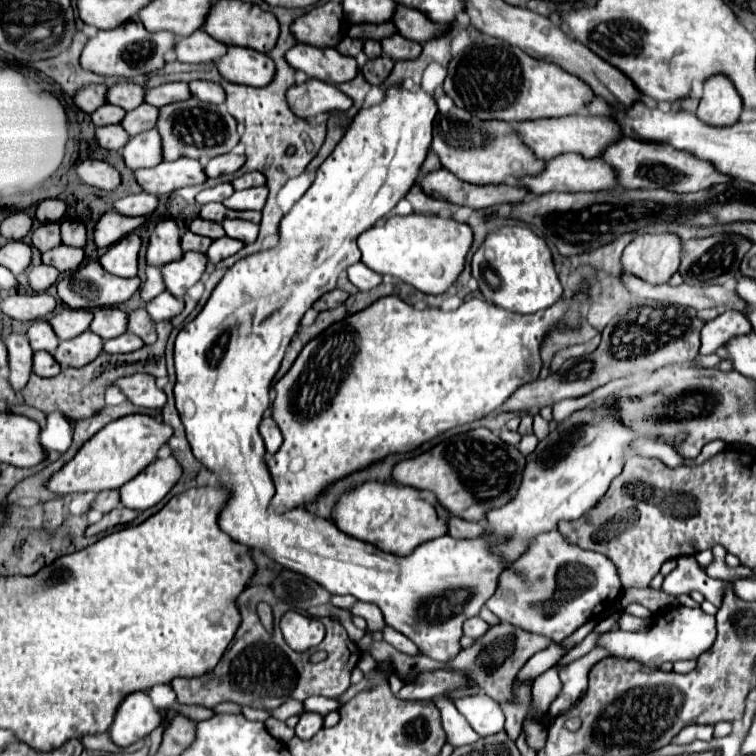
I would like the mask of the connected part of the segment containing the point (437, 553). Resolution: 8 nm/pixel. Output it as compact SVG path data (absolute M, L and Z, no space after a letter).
M391 85L391 87L387 87L385 97L383 97L381 103L377 103L377 105L373 105L373 107L367 107L367 109L363 107L363 109L355 115L353 123L349 125L347 133L343 135L343 139L339 141L339 145L335 147L335 151L333 151L333 153L325 159L325 163L317 169L317 177L315 177L313 185L311 185L311 187L307 189L307 193L305 193L305 195L293 205L293 209L281 219L281 225L279 225L279 243L277 243L275 247L267 249L267 251L259 251L259 253L255 253L255 255L243 257L243 259L239 259L231 269L227 269L227 273L223 275L223 279L221 279L221 281L217 283L217 287L213 289L213 293L211 293L209 301L205 303L205 307L201 309L201 313L199 313L193 321L189 321L189 323L179 331L179 335L177 335L177 339L175 339L175 373L177 373L177 381L175 381L175 389L173 389L173 391L175 391L177 411L179 411L181 421L183 421L183 425L185 425L185 433L187 433L189 445L191 445L191 449L193 449L193 455L195 455L195 457L197 457L197 459L199 459L199 461L201 461L201 463L203 463L203 465L205 465L205 467L217 477L217 485L229 493L227 503L225 503L225 507L223 507L221 513L219 513L219 527L221 527L221 529L223 529L233 541L237 541L237 543L241 543L241 545L245 545L245 547L249 547L249 549L259 549L263 555L267 555L267 557L273 559L275 563L279 563L279 565L283 565L283 567L287 567L287 569L291 569L291 571L295 571L295 573L301 573L301 575L313 579L315 583L319 583L321 587L325 587L325 589L327 589L329 593L333 593L333 595L353 595L353 597L357 597L359 601L375 603L375 605L383 611L383 617L385 617L385 623L387 623L387 625L391 625L391 627L399 629L399 633L407 635L407 637L409 637L409 639L411 639L411 641L413 641L413 643L415 643L425 655L429 655L431 659L447 661L447 659L455 657L455 655L461 651L459 639L461 639L461 635L463 635L463 631L461 631L463 621L469 619L469 617L475 617L475 615L481 611L481 607L487 603L487 599L495 593L495 589L497 589L497 585L499 585L499 575L503 573L503 569L505 569L507 565L511 565L513 561L517 561L517 559L529 549L529 543L531 543L537 535L557 529L559 521L563 521L563 519L565 519L565 521L575 521L575 519L583 517L589 509L593 509L593 507L601 501L601 497L607 493L607 487L611 485L611 481L623 471L623 465L625 465L627 457L633 455L633 449L629 447L629 443L635 441L635 439L639 439L639 437L645 437L645 435L641 435L641 433L637 433L635 429L631 429L629 425L625 425L625 421L621 419L621 413L619 413L617 403L613 401L613 403L609 405L609 401L611 401L609 397L603 399L603 403L595 403L595 405L589 405L589 407L585 407L585 409L575 411L571 417L567 417L565 421L557 423L557 427L551 429L551 433L547 435L547 439L539 441L537 449L535 449L533 453L527 455L527 459L525 459L525 471L523 471L523 481L521 481L521 487L519 487L519 491L515 493L515 497L513 497L507 505L503 505L503 507L499 507L499 509L491 509L491 511L485 513L485 529L487 529L487 535L477 537L477 539L453 539L453 537L443 535L443 537L437 537L437 539L431 539L431 541L419 545L411 555L405 555L405 557L401 557L401 555L393 555L393 553L385 553L385 551L381 551L379 547L375 547L375 545L371 545L371 543L365 543L365 541L359 541L359 539L355 539L355 537L349 537L349 535L345 535L343 531L339 531L337 525L335 525L333 521L323 519L323 517L319 517L319 515L313 515L313 513L309 513L305 507L295 507L295 509L291 509L291 511L287 511L287 513L281 513L281 515L269 511L269 501L271 501L271 495L275 493L275 487L273 487L273 481L271 481L271 475L269 475L267 463L265 463L265 447L263 447L263 439L261 439L261 435L259 435L259 431L257 431L259 421L261 421L261 417L263 417L263 411L269 407L269 385L271 385L275 373L277 373L279 367L281 367L281 359L283 359L283 355L285 355L285 349L287 349L291 337L295 335L297 327L299 327L299 319L305 315L305 311L313 305L315 299L319 299L323 293L335 289L335 283L337 283L337 277L339 277L341 271L345 271L349 265L353 265L355 261L361 259L359 249L357 249L357 243L355 243L357 237L359 237L363 231L367 231L369 227L373 227L377 219L385 217L385 215L397 205L397 201L399 201L401 197L405 197L405 193L407 193L407 191L411 189L411 185L415 183L415 179L417 179L417 175L419 175L419 169L421 169L421 163L423 163L425 155L427 155L427 149L429 149L429 145L431 145L431 133L433 133L433 119L435 119L435 115L437 115L437 101L435 101L435 97L433 97L431 93L427 93L425 89L421 89L421 87L415 89L415 91L411 91L411 89L407 89L405 85Z

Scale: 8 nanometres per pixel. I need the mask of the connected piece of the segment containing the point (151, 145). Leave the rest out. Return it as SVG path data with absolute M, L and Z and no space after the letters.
M149 129L131 137L123 147L123 159L129 169L153 167L155 163L161 163L163 157L161 157L159 133L155 129Z

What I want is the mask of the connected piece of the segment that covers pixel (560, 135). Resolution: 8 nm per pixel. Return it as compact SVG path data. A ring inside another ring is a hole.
M565 115L565 117L547 117L533 121L517 121L513 123L521 141L533 149L537 159L551 159L557 153L583 153L583 157L599 157L599 151L607 147L607 143L615 143L621 139L619 127L611 123L611 119L595 119L595 115Z

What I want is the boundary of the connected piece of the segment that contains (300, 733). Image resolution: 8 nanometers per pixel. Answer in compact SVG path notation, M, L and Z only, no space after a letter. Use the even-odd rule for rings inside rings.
M301 713L295 727L295 735L303 741L309 741L323 727L323 717L319 713Z

